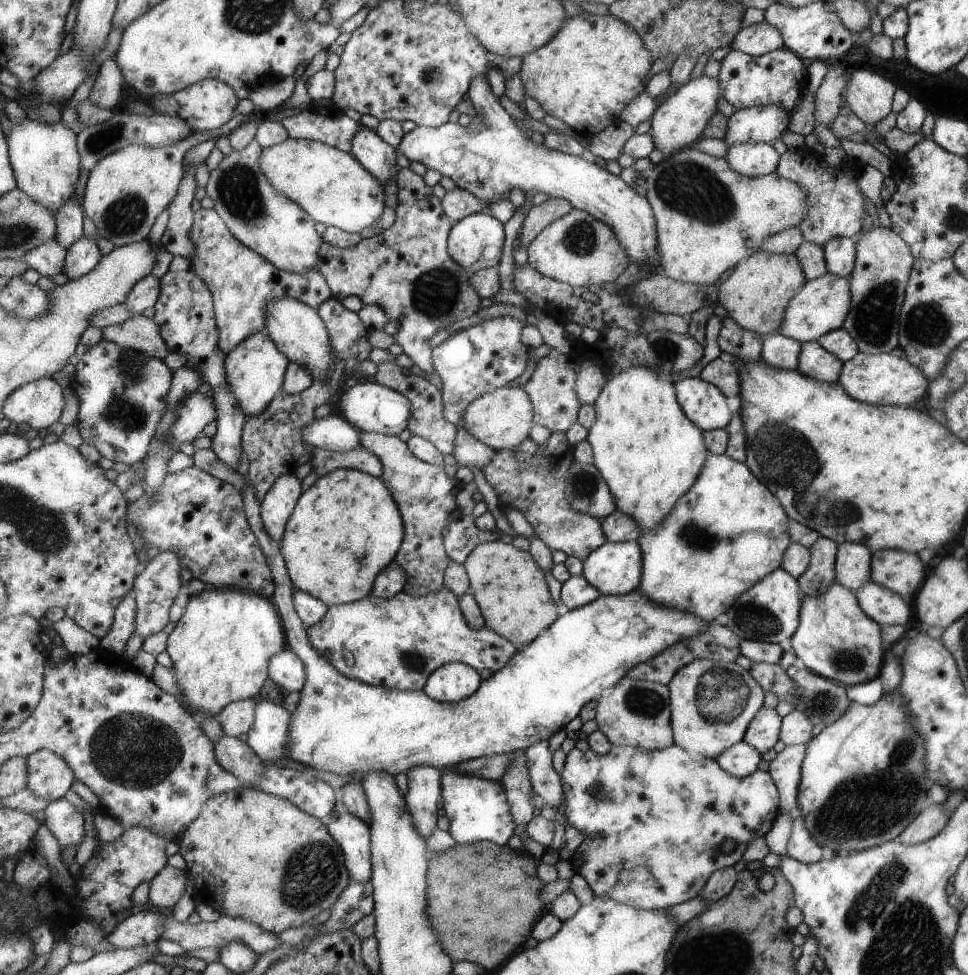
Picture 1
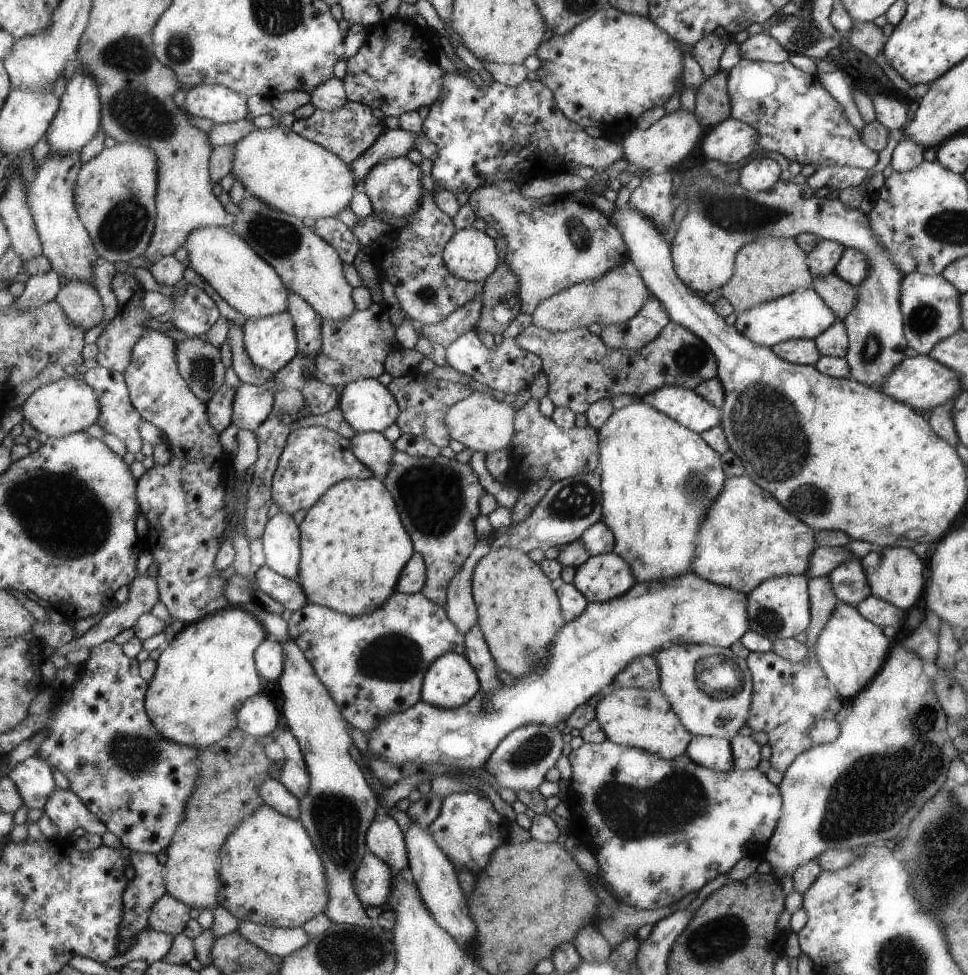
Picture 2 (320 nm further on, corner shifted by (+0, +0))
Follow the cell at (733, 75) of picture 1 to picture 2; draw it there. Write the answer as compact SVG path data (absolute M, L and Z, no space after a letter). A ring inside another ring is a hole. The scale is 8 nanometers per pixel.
M740 58L728 70L726 91L730 98L730 117L755 128L758 132L758 147L763 150L779 152L789 162L795 160L802 166L813 164L815 170L829 165L867 170L877 162L877 153L861 142L860 132L847 120L842 106L821 86L815 75L803 74L787 62L775 64Z

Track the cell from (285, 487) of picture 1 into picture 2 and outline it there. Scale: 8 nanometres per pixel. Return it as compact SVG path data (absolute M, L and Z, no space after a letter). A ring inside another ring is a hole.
M279 512L268 522L261 538L266 565L281 576L294 581L301 580L301 535L295 518Z

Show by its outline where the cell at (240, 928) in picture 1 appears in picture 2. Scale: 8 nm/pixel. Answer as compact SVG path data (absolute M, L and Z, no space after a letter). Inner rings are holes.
M253 921L239 922L239 932L265 952L284 959L311 942L311 936L304 926L270 927Z

